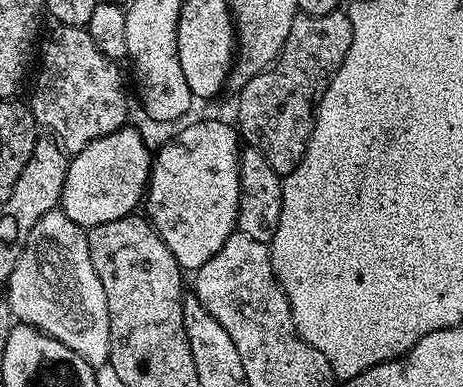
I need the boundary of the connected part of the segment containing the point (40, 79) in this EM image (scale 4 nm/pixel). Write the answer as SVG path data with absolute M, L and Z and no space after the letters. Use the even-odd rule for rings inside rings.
M54 24L52 28L49 38L47 33L39 49L41 74L37 77L33 94L27 97L27 104L33 110L38 126L58 141L66 154L72 155L83 151L87 143L122 128L126 124L125 116L129 113L129 101L125 98L125 81L117 70L118 62L112 61L107 55L103 55L103 51L99 51L99 47L95 47L95 39L91 39L88 28L59 24Z

